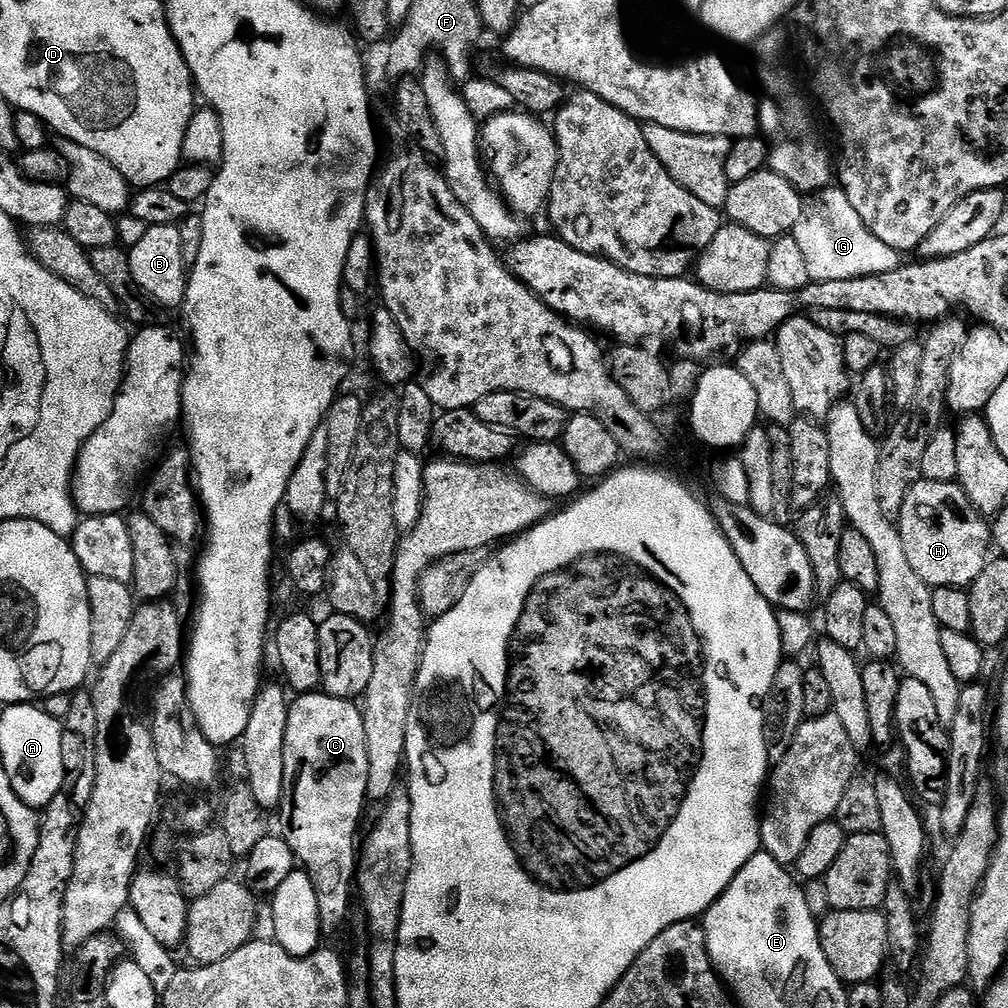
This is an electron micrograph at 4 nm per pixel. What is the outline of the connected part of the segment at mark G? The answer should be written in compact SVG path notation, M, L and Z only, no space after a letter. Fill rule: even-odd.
M828 186L812 199L807 201L794 233L798 247L806 258L810 281L842 282L848 278L886 274L900 267L901 253L895 252L893 248L886 246L886 242L870 234L862 218L858 218L854 206L850 206L850 198L846 198L839 186Z

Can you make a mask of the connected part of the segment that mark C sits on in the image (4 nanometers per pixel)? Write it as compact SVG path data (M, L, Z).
M323 690L297 695L288 710L284 753L284 797L278 809L278 832L296 855L299 867L308 875L310 882L314 882L321 933L336 932L347 922L352 900L354 904L354 881L358 867L356 831L360 828L360 815L368 800L370 757L366 754L363 711L353 701L334 698Z

